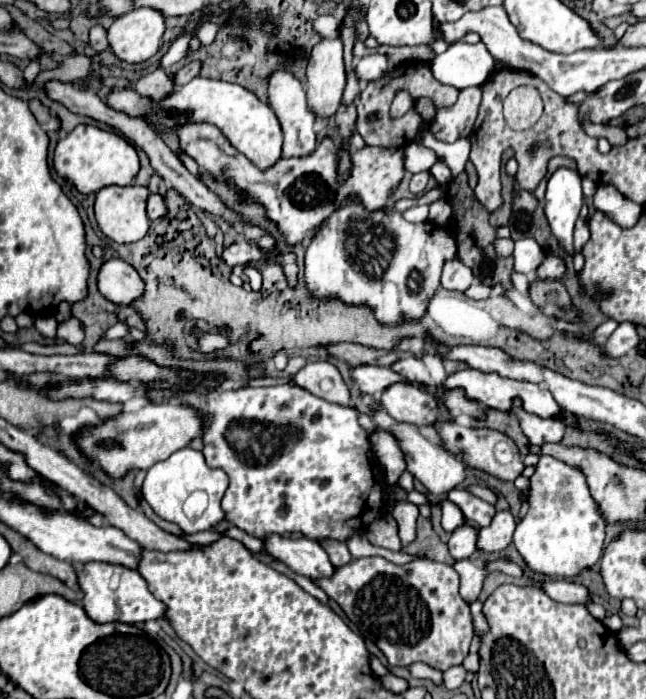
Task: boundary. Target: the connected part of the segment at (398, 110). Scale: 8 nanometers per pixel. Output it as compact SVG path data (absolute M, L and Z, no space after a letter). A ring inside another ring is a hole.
M399 92L391 104L391 118L399 118L403 116L411 106L413 106L413 98L407 92Z

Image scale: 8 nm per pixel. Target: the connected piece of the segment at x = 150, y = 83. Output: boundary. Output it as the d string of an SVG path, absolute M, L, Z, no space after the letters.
M155 70L155 72L139 78L137 82L133 82L131 88L135 88L141 96L161 98L161 96L167 96L169 92L173 92L173 82L163 70Z

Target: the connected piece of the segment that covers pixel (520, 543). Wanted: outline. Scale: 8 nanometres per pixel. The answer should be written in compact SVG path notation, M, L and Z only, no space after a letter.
M541 456L535 474L531 476L529 512L517 524L513 542L527 566L537 574L553 578L571 578L593 566L605 540L605 520L597 512L597 504L589 494L585 476L577 468L553 458Z

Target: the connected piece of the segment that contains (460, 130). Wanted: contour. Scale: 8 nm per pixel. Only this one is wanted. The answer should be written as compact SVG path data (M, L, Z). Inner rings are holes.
M479 86L461 90L459 100L453 104L453 108L437 110L435 124L431 124L431 132L435 134L435 138L443 142L455 142L459 138L469 136L477 120L479 106L481 106Z

